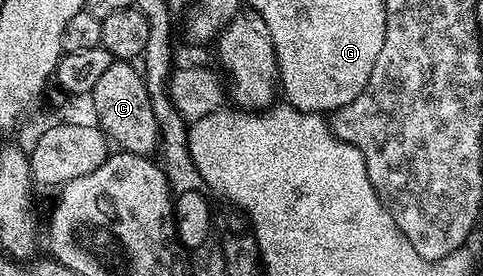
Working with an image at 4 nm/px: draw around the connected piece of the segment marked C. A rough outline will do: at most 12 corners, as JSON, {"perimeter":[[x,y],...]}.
{"perimeter":[[115,60],[89,100],[120,151],[148,157],[160,134],[144,75]]}

